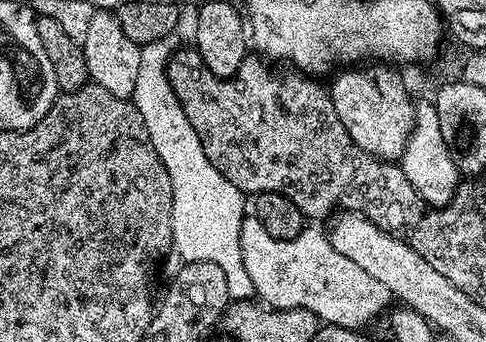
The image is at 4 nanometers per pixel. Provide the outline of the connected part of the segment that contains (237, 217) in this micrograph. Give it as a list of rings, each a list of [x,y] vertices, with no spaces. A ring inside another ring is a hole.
[[[155,40],[143,45],[138,62],[138,82],[130,98],[146,122],[150,142],[170,174],[174,210],[172,211],[172,247],[181,261],[201,260],[222,266],[226,290],[233,301],[253,299],[250,274],[242,262],[240,227],[246,215],[246,196],[239,192],[206,158],[200,135],[190,126],[172,83],[168,80],[168,62],[174,55],[173,41]]]

